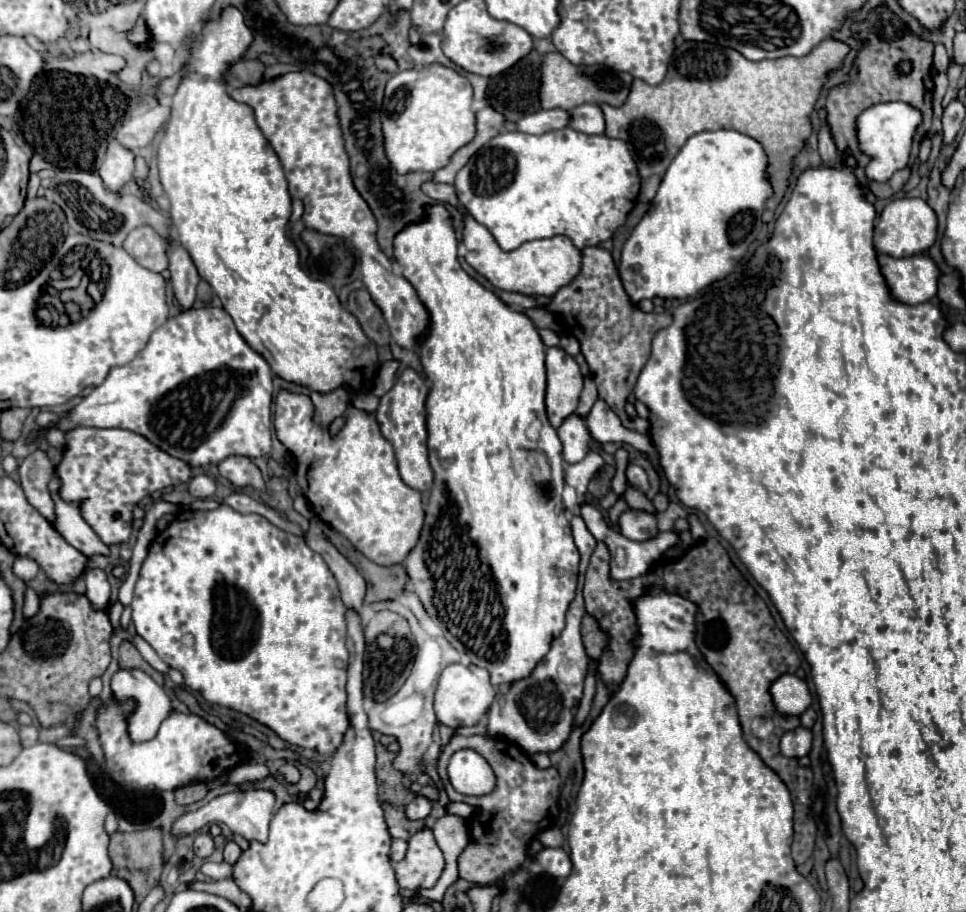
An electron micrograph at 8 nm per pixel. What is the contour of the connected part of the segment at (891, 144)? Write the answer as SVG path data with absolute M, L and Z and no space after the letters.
M887 102L881 106L871 106L859 114L857 142L861 152L865 152L871 158L871 162L865 166L865 174L869 180L886 182L897 170L907 166L911 140L919 122L921 122L921 112L905 102Z

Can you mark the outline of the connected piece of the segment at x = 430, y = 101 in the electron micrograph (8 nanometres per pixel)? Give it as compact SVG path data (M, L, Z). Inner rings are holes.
M429 64L419 70L411 68L391 76L385 88L385 100L381 108L381 124L385 134L387 158L391 158L391 166L395 166L399 174L417 172L417 170L437 172L439 168L447 166L451 156L475 138L477 126L475 126L475 112L471 110L471 102L473 102L473 88L469 80L461 76L457 70L447 68L443 64Z

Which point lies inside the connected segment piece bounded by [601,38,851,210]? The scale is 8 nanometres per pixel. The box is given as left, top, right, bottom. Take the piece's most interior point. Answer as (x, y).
(707, 87)

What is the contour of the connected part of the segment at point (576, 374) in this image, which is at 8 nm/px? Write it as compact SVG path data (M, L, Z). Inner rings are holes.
M547 348L547 416L553 428L565 420L565 416L577 410L579 394L583 388L583 376L579 364L563 348Z

